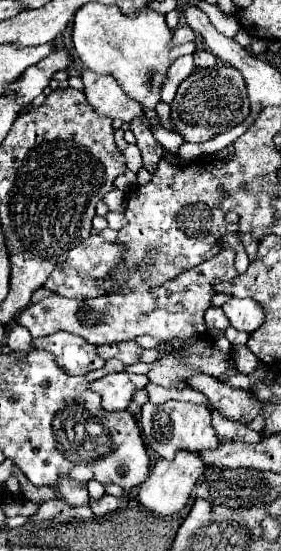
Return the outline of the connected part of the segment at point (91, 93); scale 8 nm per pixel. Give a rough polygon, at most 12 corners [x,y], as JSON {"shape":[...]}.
{"shape":[[83,69],[89,105],[97,113],[145,119],[141,105],[123,93],[113,75]]}

